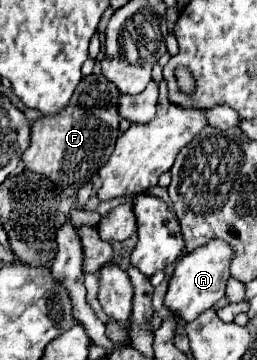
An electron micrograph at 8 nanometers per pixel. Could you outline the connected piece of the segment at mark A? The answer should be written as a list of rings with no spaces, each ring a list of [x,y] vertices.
[[[212,240],[212,242],[204,244],[204,248],[198,248],[196,252],[186,254],[176,264],[174,274],[168,282],[164,306],[184,322],[192,322],[204,310],[210,310],[214,306],[214,302],[218,302],[224,296],[226,280],[230,278],[230,272],[228,272],[230,258],[232,258],[232,248],[228,248],[228,244],[224,244],[224,240]]]

